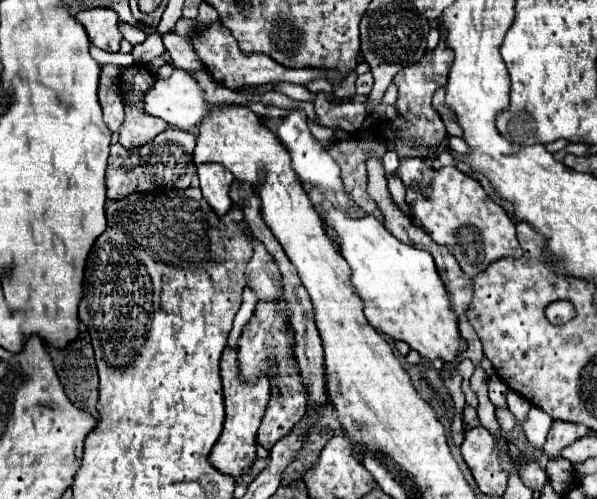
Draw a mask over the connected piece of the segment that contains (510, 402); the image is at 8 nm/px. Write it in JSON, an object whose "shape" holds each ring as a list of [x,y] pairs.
{"shape":[[[509,390],[509,394],[507,394],[507,408],[515,414],[517,424],[523,426],[523,420],[525,420],[525,416],[527,416],[527,412],[529,412],[529,402],[527,402],[521,394]]]}

